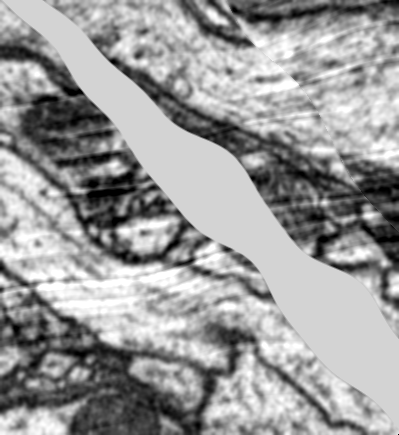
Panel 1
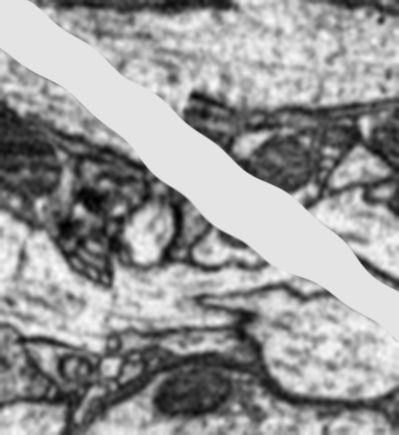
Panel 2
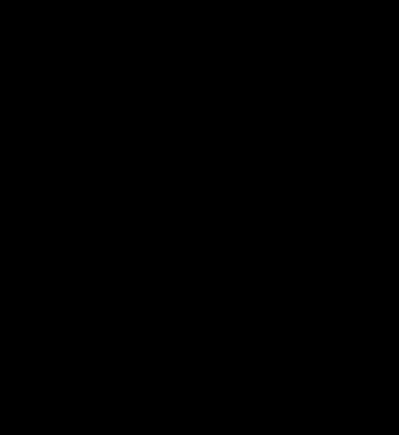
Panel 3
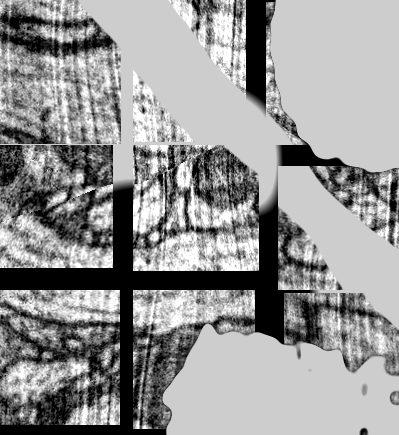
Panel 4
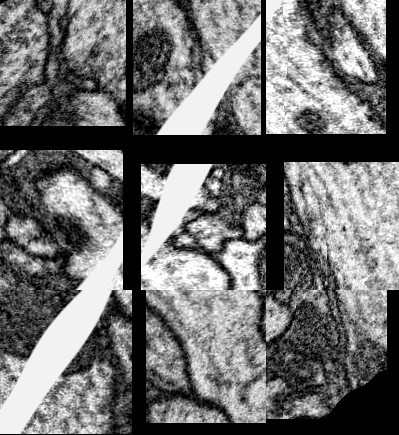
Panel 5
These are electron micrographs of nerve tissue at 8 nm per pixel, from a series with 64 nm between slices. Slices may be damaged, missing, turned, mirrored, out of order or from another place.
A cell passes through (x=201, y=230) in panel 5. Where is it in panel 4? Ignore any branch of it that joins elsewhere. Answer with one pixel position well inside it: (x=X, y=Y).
(x=177, y=216)

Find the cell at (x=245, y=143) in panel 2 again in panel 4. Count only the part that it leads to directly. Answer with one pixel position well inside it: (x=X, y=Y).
(x=183, y=176)

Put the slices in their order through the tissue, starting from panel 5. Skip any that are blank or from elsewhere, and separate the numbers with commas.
5, 4, 1, 2

